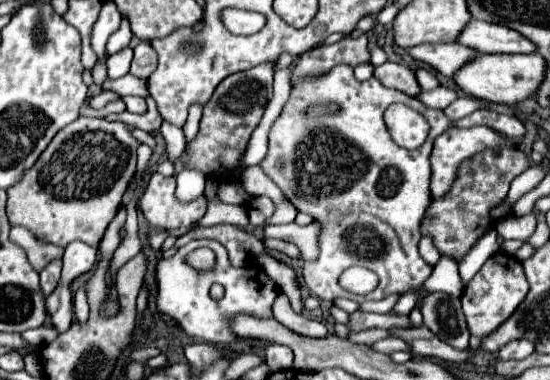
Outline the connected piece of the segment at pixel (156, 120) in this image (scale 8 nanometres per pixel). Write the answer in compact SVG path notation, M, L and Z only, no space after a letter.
M149 96L145 100L147 100L147 112L143 116L121 112L121 114L111 114L109 120L121 120L121 122L125 122L125 124L129 124L133 128L141 128L145 132L157 132L161 122L163 122L163 118L159 118L159 112L155 110L155 102Z

